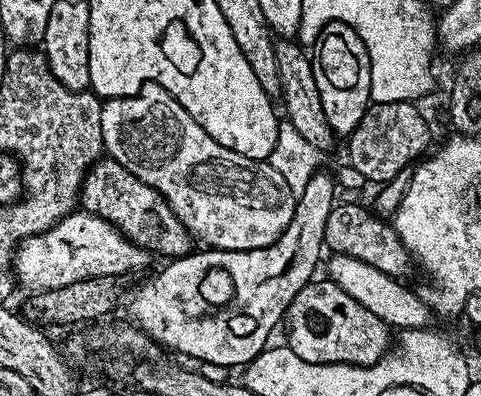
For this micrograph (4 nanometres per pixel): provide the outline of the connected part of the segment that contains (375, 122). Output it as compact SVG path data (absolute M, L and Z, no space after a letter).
M414 101L374 103L348 137L350 167L360 172L364 181L380 186L426 155L425 150L431 142L431 130L416 106Z

